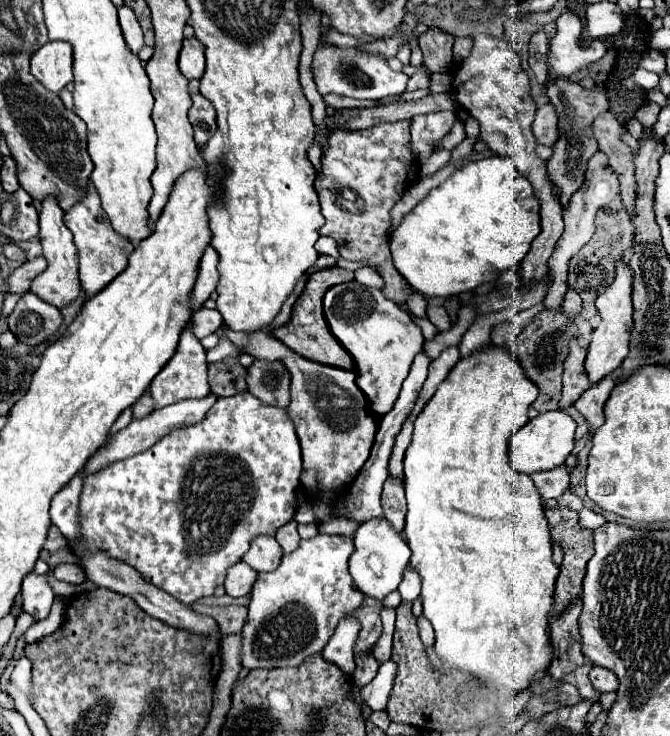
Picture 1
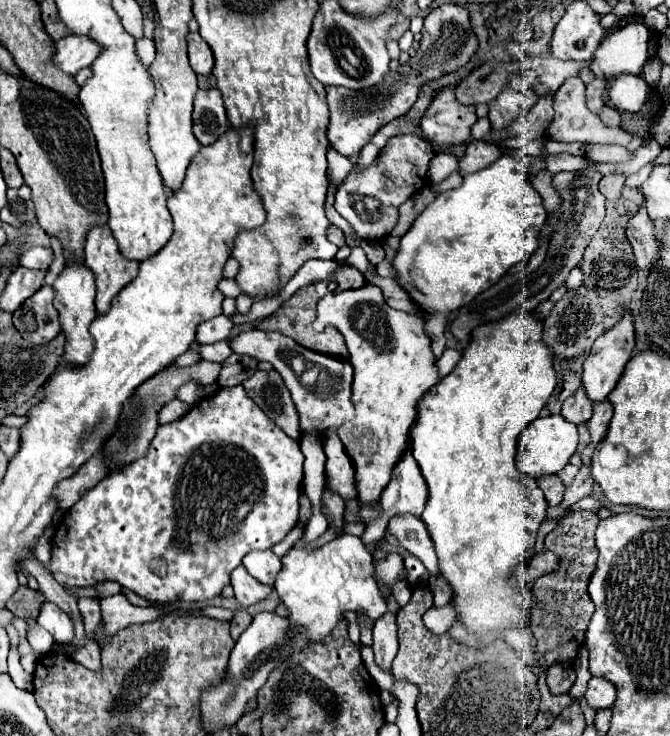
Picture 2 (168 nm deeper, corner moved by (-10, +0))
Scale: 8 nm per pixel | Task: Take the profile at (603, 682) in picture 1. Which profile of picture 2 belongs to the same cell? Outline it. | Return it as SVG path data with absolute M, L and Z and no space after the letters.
M590 678L586 690L586 702L594 710L610 708L616 700L616 688L604 678Z

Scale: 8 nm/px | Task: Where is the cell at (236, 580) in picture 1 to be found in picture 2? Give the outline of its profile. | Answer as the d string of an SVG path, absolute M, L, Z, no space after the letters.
M238 566L232 572L232 582L230 584L234 588L236 602L242 604L242 606L256 604L256 602L260 602L262 598L266 598L272 592L272 586L266 586L266 584L258 582L256 578L252 578L244 566Z

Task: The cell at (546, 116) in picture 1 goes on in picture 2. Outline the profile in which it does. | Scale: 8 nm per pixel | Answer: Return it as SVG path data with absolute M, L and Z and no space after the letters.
M572 76L564 80L564 84L554 94L554 120L548 126L548 134L552 140L558 142L584 142L584 144L620 144L626 146L632 140L632 134L620 130L620 128L608 128L604 126L596 114L592 114L586 106L584 96L584 82L578 76Z

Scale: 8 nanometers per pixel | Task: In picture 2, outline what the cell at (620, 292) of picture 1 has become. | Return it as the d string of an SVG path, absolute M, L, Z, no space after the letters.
M626 312L624 318L608 332L604 332L600 338L596 338L590 356L584 362L582 370L582 386L586 390L586 396L592 402L602 402L608 398L608 394L616 388L616 382L620 380L626 362L630 360L634 350L634 326L632 326L632 316Z

